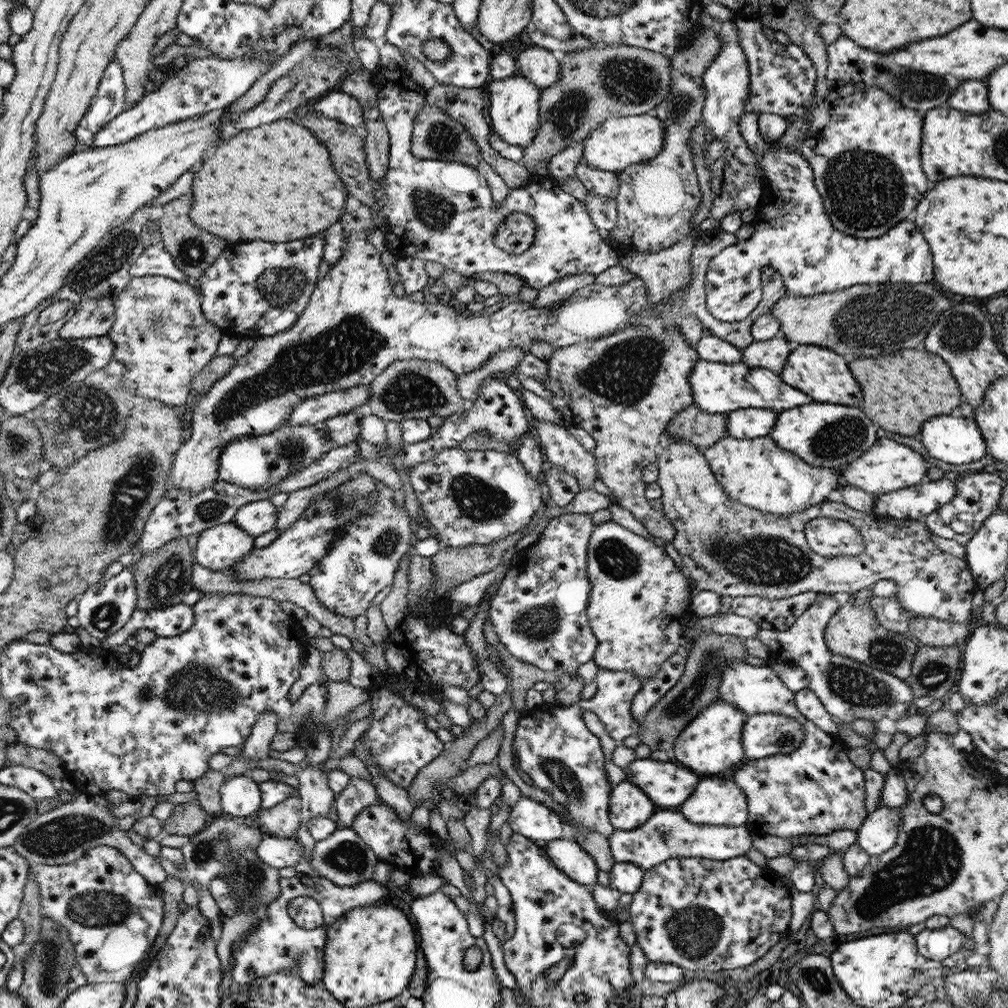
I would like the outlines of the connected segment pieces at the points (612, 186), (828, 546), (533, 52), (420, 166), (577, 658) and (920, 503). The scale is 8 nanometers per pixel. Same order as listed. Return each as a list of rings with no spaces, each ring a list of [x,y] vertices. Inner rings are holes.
[[[579,164],[575,170],[575,177],[588,192],[608,198],[617,198],[618,187],[620,186],[617,174],[593,169],[586,164]]]
[[[816,518],[805,526],[805,537],[816,554],[826,558],[862,556],[867,551],[861,532],[846,521]]]
[[[530,44],[516,57],[521,74],[538,88],[549,87],[559,79],[559,62],[552,51]]]
[[[378,67],[372,72],[378,93],[378,110],[381,119],[389,132],[388,170],[374,184],[375,200],[379,211],[385,218],[384,241],[390,254],[399,260],[411,257],[422,263],[437,262],[458,275],[468,279],[473,274],[485,272],[509,273],[518,276],[530,288],[541,290],[564,276],[587,273],[594,276],[619,264],[620,253],[612,249],[600,237],[599,229],[592,222],[584,202],[570,196],[551,176],[534,178],[522,188],[510,188],[507,197],[501,204],[492,199],[490,186],[486,178],[476,167],[462,162],[444,162],[443,160],[419,159],[412,154],[411,144],[415,118],[423,110],[426,95],[424,90],[407,72]],[[511,212],[523,212],[532,217],[536,234],[530,249],[524,254],[508,254],[494,244],[494,234],[499,224]]]
[[[564,514],[558,515],[558,518],[549,520],[549,523],[543,529],[542,534],[535,543],[515,553],[514,559],[510,562],[508,570],[491,600],[489,619],[494,627],[494,632],[498,635],[499,641],[512,656],[515,656],[518,660],[526,664],[537,666],[540,670],[556,670],[562,674],[564,672],[570,672],[570,676],[572,676],[577,674],[577,670],[582,664],[586,664],[588,660],[592,660],[596,652],[598,641],[592,632],[587,617],[588,599],[590,598],[591,588],[593,587],[587,573],[587,546],[589,545],[589,538],[595,527],[592,523],[592,517],[590,514]]]
[[[954,476],[922,483],[881,494],[875,500],[874,514],[882,518],[923,519],[940,506],[946,504],[956,494]]]

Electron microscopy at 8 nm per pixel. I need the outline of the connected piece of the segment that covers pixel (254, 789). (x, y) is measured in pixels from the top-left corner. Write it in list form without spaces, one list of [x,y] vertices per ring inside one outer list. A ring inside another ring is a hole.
[[[244,774],[230,778],[220,790],[221,813],[230,816],[250,816],[260,808],[258,784]]]

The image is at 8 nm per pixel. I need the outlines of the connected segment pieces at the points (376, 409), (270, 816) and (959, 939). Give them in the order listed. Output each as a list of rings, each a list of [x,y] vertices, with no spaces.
[[[416,358],[396,360],[370,384],[371,397],[365,410],[379,416],[385,422],[394,420],[401,422],[408,419],[427,419],[433,414],[448,417],[451,414],[461,414],[467,409],[468,402],[453,387],[456,375],[446,368],[446,378],[427,378],[432,364],[428,360]]]
[[[298,789],[290,798],[276,806],[262,810],[258,815],[260,824],[266,828],[268,836],[288,839],[296,837],[301,826],[301,799]]]
[[[952,925],[938,929],[924,929],[915,935],[918,952],[932,961],[942,961],[954,952],[964,949],[966,954],[974,952],[973,938],[966,938]]]

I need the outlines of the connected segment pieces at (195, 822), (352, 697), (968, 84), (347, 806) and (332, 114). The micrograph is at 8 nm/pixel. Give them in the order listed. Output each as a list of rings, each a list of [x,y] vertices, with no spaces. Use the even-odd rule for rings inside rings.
[[[197,801],[177,805],[175,811],[163,821],[163,834],[190,837],[203,830],[210,818]]]
[[[326,681],[329,699],[324,709],[324,722],[337,723],[338,718],[354,710],[359,704],[369,700],[369,694],[363,688],[356,688],[348,681]]]
[[[985,79],[964,81],[948,97],[946,106],[962,112],[982,114],[992,108],[988,91]]]
[[[352,778],[350,784],[338,794],[335,801],[340,822],[346,828],[351,828],[352,820],[363,808],[384,803],[377,795],[375,787],[362,778]]]
[[[332,90],[332,92],[319,98],[311,110],[315,110],[320,116],[327,119],[340,121],[345,125],[350,125],[359,132],[361,139],[363,138],[363,110],[355,96],[342,92],[340,90]]]

